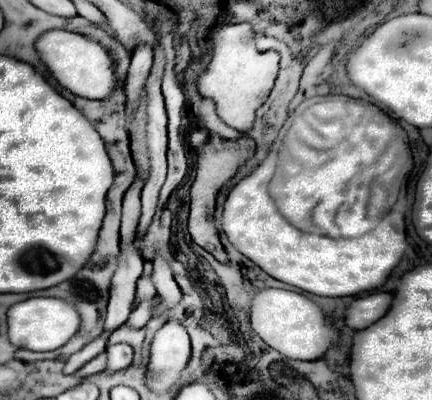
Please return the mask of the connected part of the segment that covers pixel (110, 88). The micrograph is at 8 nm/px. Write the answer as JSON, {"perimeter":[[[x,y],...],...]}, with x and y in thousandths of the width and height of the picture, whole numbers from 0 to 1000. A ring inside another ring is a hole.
{"perimeter":[[[155,75],[104,80],[90,95],[90,140],[109,160],[118,185],[132,195],[132,205],[178,240],[211,250],[243,250],[266,230],[271,215],[266,155],[257,150],[248,120],[238,120],[229,105],[192,85],[174,85]]]}

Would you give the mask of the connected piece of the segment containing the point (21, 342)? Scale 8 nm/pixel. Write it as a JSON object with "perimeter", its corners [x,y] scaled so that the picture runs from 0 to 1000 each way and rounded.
{"perimeter":[[[63,745],[21,770],[16,805],[21,805],[21,850],[39,870],[109,880],[150,865],[183,830],[188,790],[174,775],[174,765],[146,745]]]}

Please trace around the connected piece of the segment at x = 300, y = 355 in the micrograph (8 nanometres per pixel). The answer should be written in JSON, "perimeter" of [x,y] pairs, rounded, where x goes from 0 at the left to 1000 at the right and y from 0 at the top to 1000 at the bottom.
{"perimeter":[[[618,720],[590,735],[581,765],[581,815],[627,870],[683,900],[738,900],[766,870],[762,815],[752,810],[748,775],[692,730]]]}

